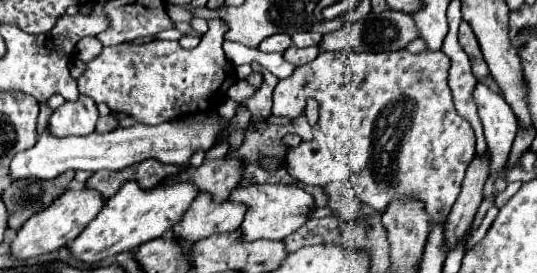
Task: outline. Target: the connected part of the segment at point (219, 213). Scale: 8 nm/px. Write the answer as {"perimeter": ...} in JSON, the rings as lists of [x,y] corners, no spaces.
{"perimeter":[[[200,193],[190,211],[184,215],[184,219],[178,223],[172,233],[182,241],[200,241],[214,233],[224,231],[236,231],[242,225],[242,219],[246,215],[244,203],[232,203],[230,199],[216,203],[210,193]]]}

